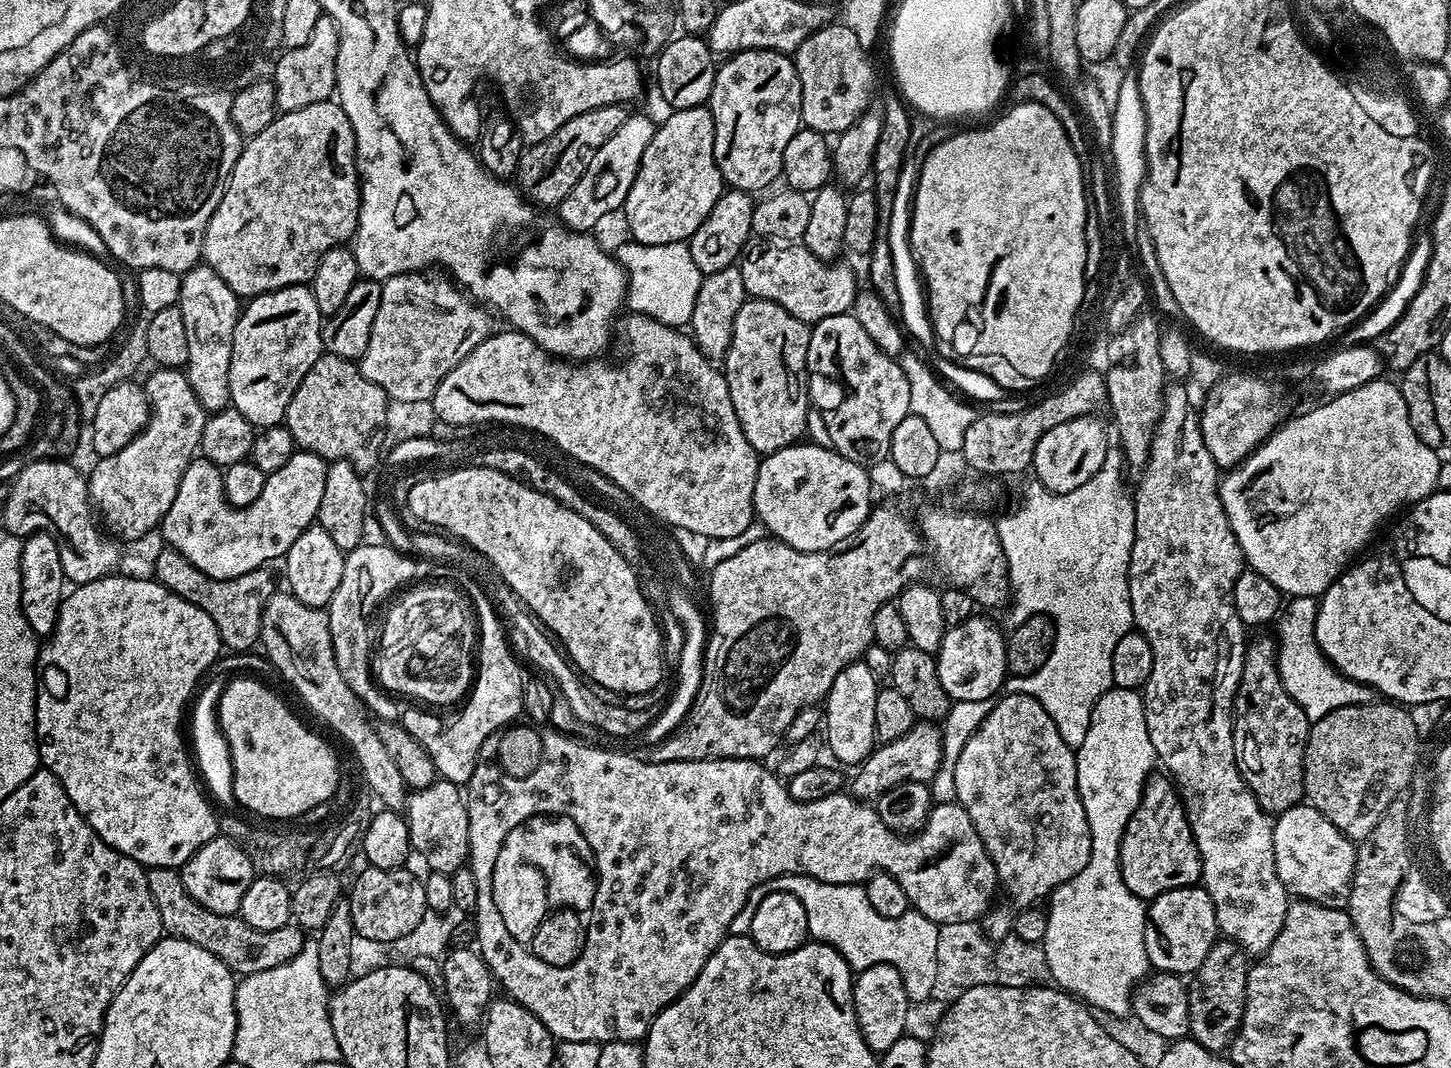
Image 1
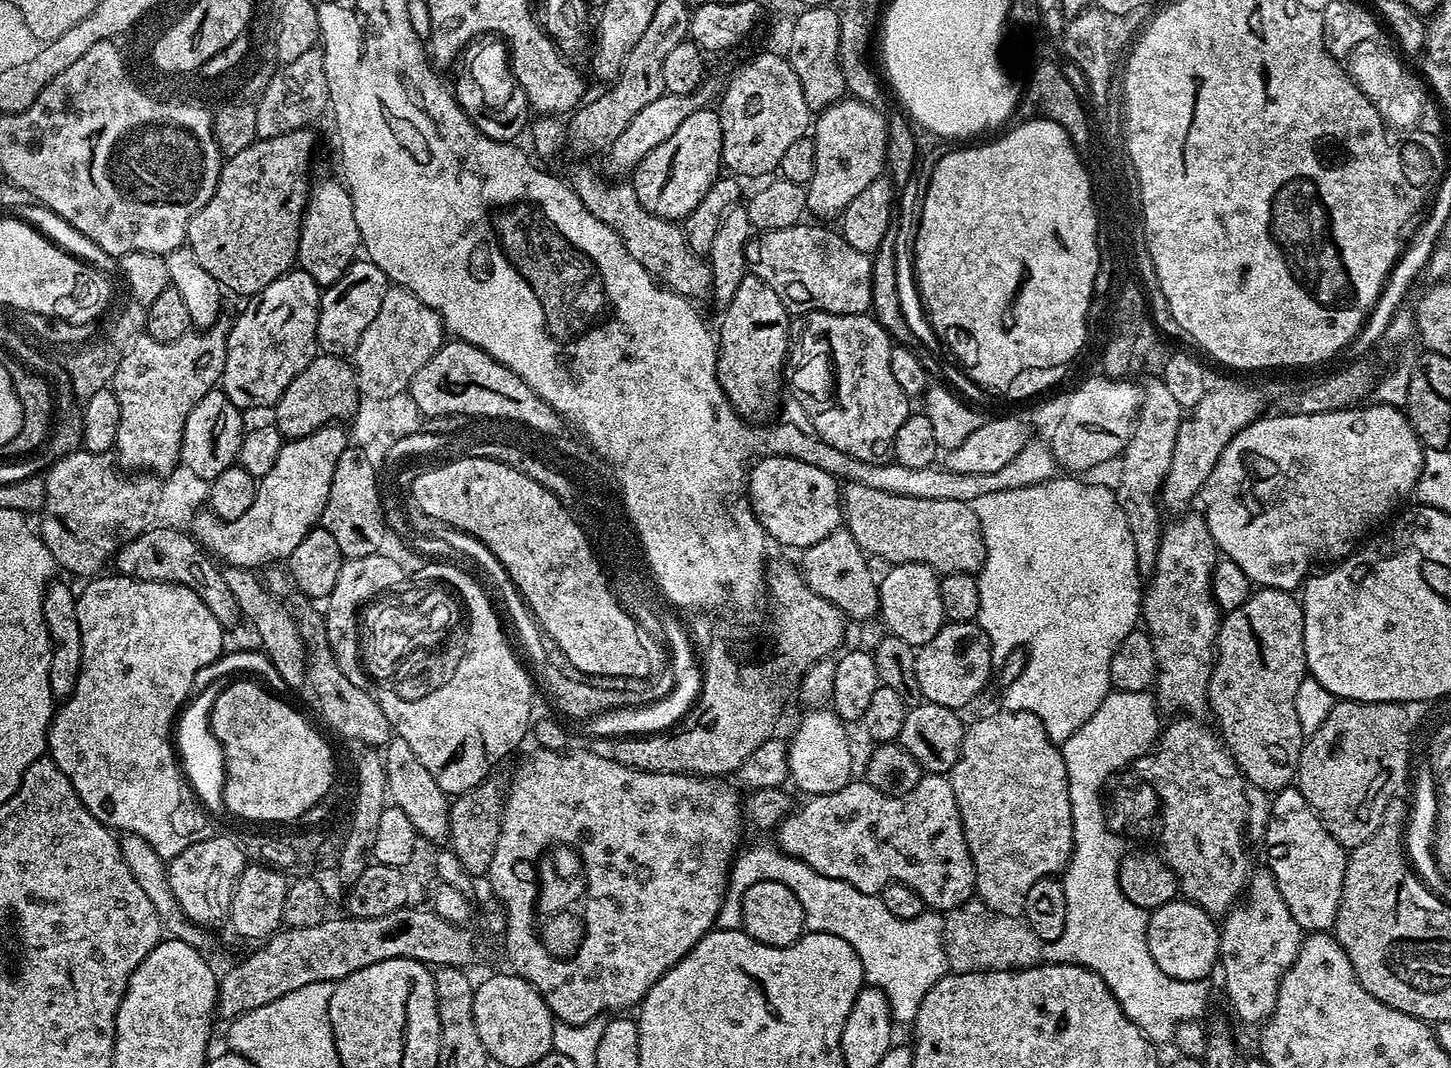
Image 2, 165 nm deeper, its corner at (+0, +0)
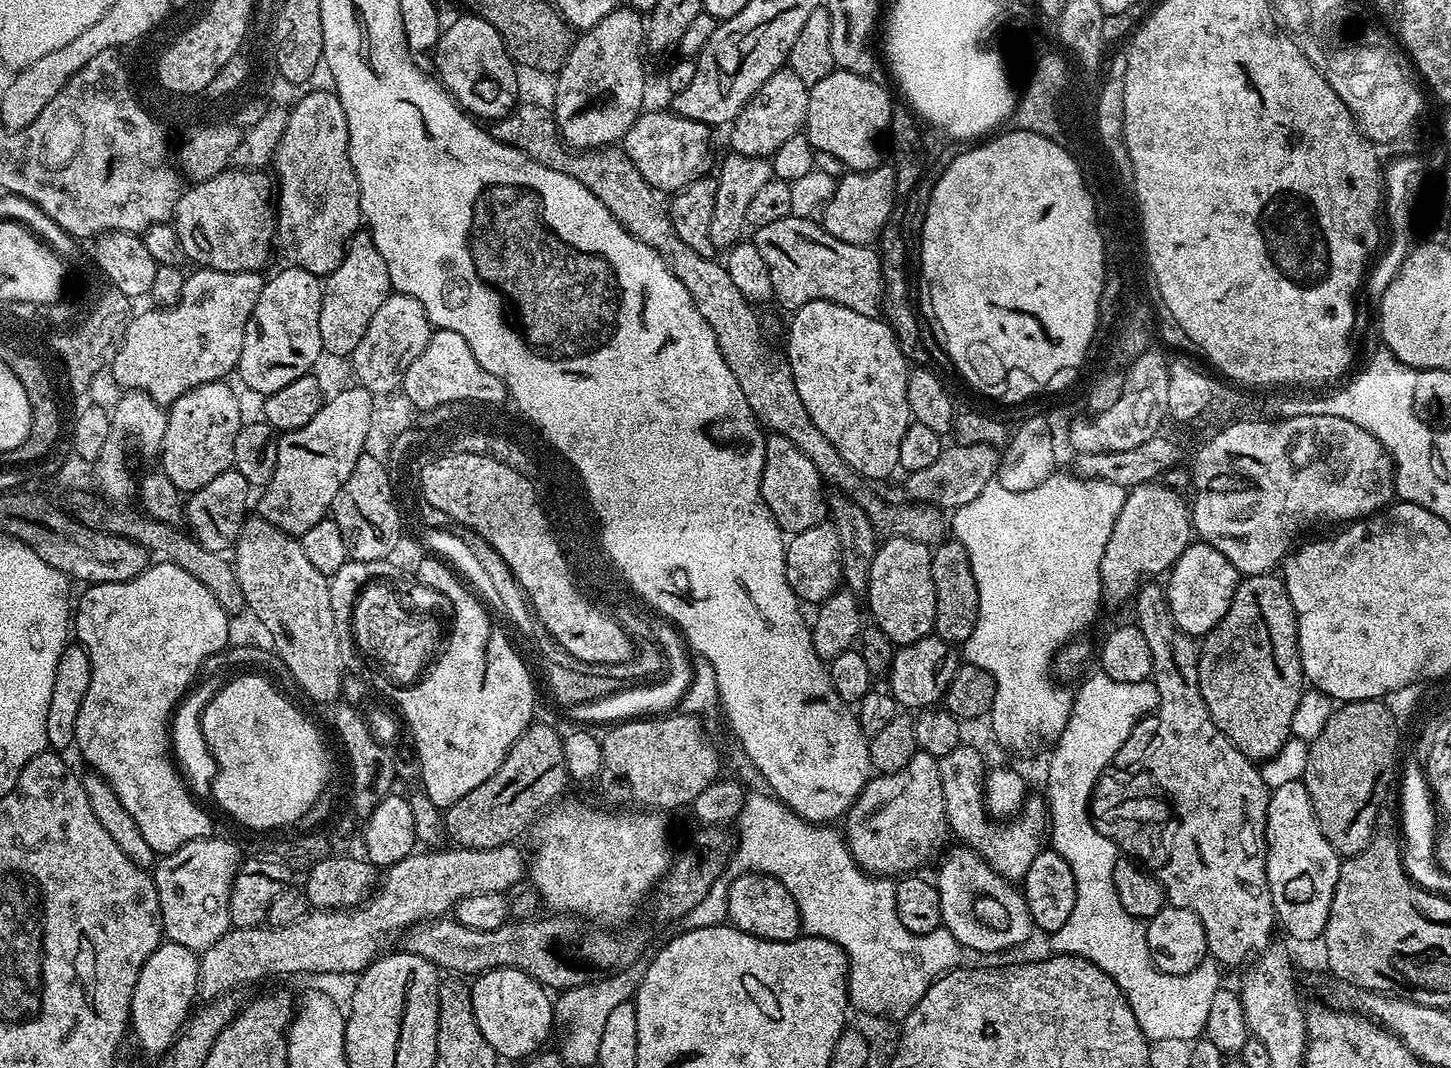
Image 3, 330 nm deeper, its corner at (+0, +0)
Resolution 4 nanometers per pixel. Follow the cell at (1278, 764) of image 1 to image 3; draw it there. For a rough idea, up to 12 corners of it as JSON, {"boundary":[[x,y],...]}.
{"boundary":[[1245,575],[1203,637],[1200,693],[1246,759],[1292,736],[1296,611]]}

